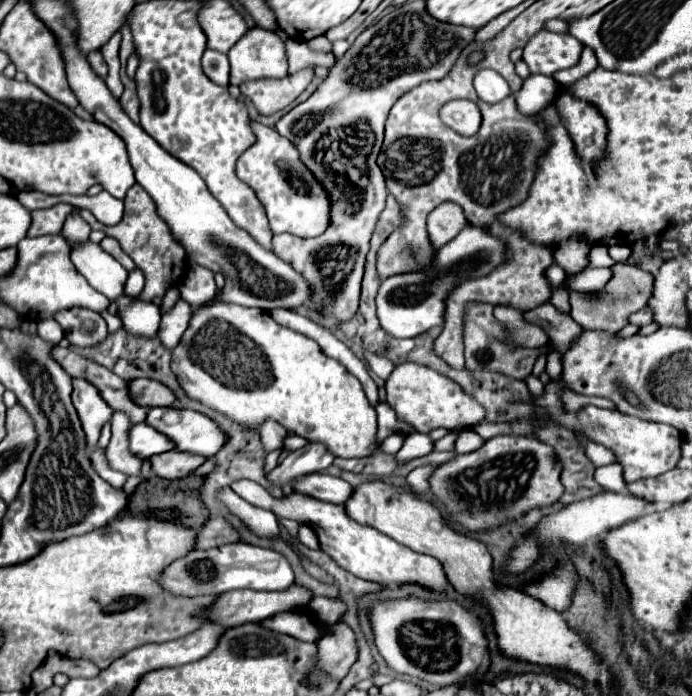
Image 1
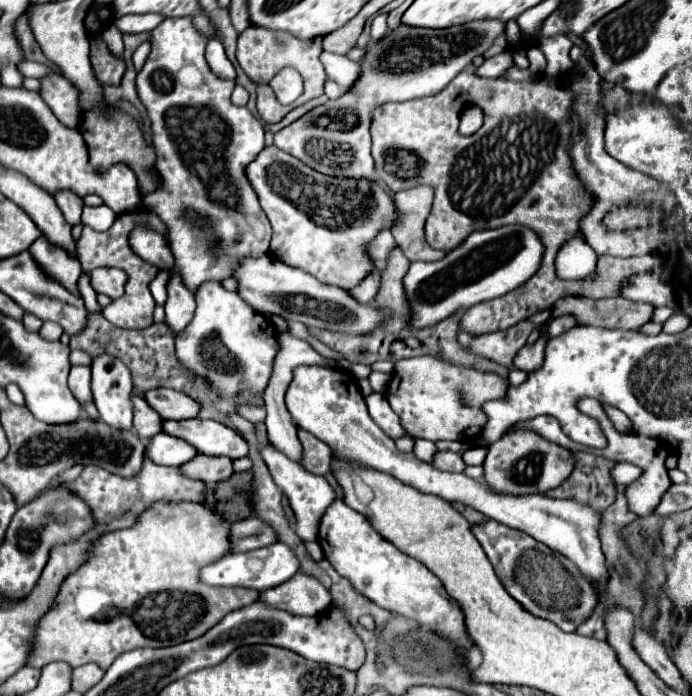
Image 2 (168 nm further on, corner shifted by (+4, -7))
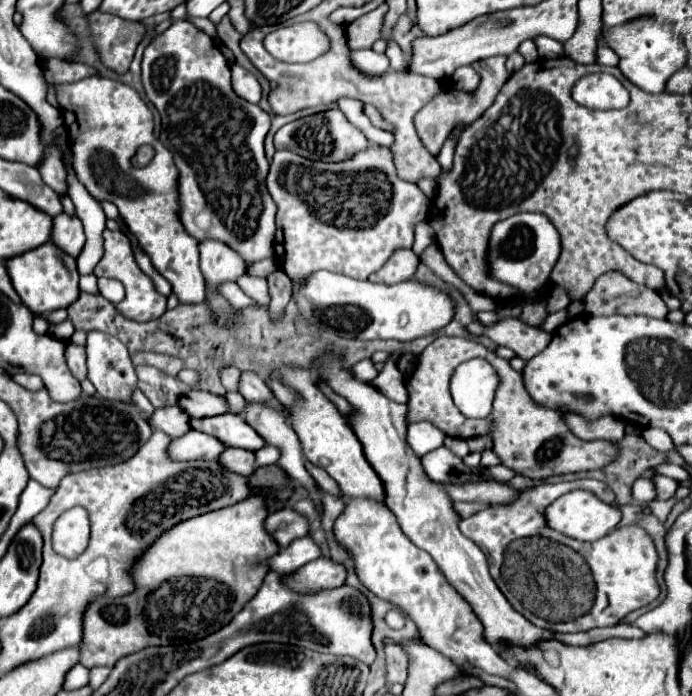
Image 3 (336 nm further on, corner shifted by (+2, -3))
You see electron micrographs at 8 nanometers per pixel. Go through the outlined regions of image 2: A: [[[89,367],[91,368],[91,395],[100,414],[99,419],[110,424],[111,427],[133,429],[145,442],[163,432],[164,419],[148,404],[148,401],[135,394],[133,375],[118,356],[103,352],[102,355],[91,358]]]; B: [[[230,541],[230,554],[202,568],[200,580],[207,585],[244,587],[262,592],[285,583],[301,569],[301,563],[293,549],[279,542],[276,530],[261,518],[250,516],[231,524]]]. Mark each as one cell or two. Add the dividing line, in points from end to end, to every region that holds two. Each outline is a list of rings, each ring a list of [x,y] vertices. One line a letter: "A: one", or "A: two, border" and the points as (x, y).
A: two, border (134, 392), (132, 394), (133, 428)
B: two, border (278, 542), (252, 550), (231, 552)

